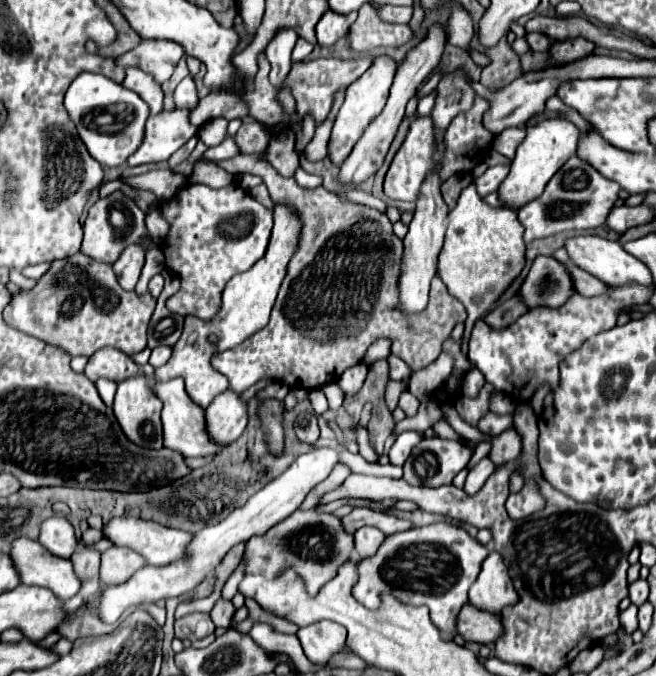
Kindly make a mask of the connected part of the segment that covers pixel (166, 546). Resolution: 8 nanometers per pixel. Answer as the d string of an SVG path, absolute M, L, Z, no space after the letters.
M114 517L108 525L104 525L102 529L104 537L110 539L114 545L120 545L120 547L130 547L134 549L136 553L140 553L146 563L150 565L156 565L156 567L162 567L162 565L170 565L174 561L182 561L188 555L186 547L190 545L192 541L192 533L188 531L180 531L180 529L170 529L170 527L162 527L154 521L142 521L142 519L134 519L134 517Z

